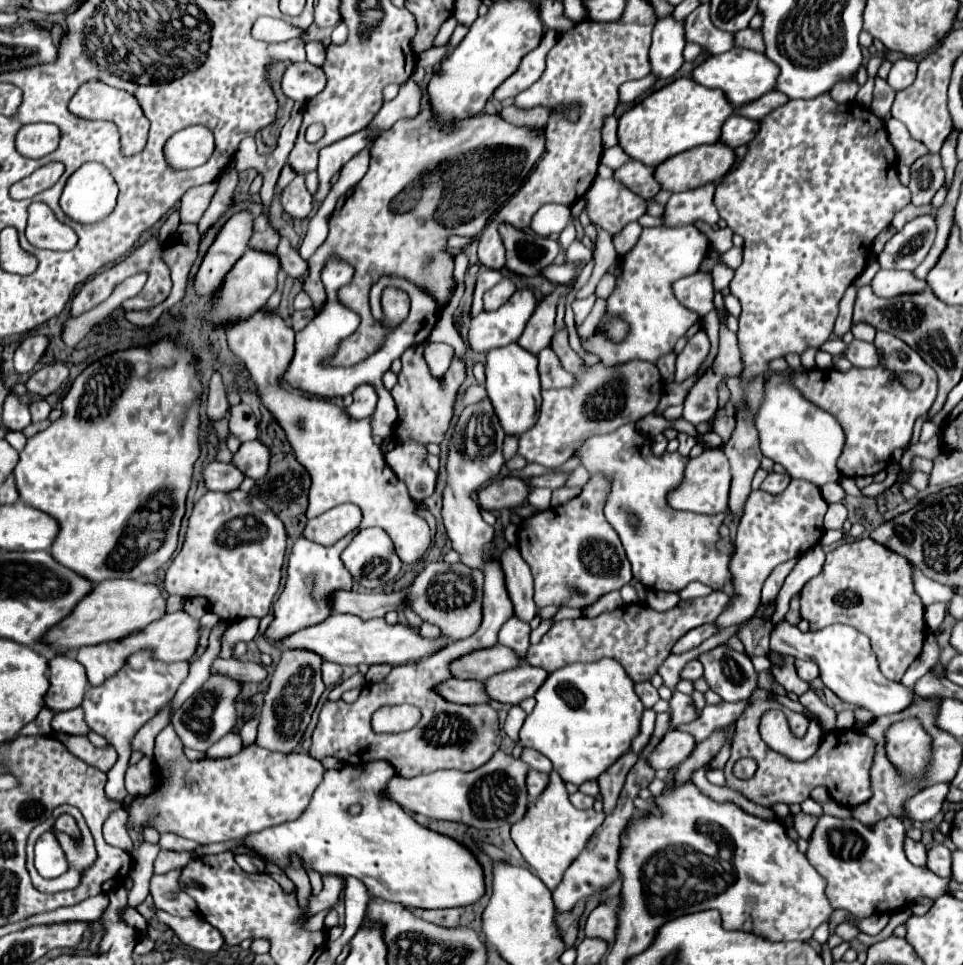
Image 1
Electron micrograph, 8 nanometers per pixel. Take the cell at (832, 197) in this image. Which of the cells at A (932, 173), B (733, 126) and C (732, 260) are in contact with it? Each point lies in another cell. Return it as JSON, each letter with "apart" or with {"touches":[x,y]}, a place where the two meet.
{"A":{"touches":[910,193]},"B":{"touches":[757,134]},"C":{"touches":[741,261]}}

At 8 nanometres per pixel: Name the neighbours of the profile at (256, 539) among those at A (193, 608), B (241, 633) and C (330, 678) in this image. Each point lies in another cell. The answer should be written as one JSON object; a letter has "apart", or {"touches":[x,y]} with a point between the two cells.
{"A":{"touches":[201,596]},"B":{"touches":[244,617]},"C":"apart"}

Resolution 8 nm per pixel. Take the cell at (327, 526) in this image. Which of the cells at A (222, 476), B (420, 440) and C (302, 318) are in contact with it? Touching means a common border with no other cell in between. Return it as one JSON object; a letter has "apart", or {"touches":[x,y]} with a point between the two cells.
{"A":"apart","B":"apart","C":"apart"}

